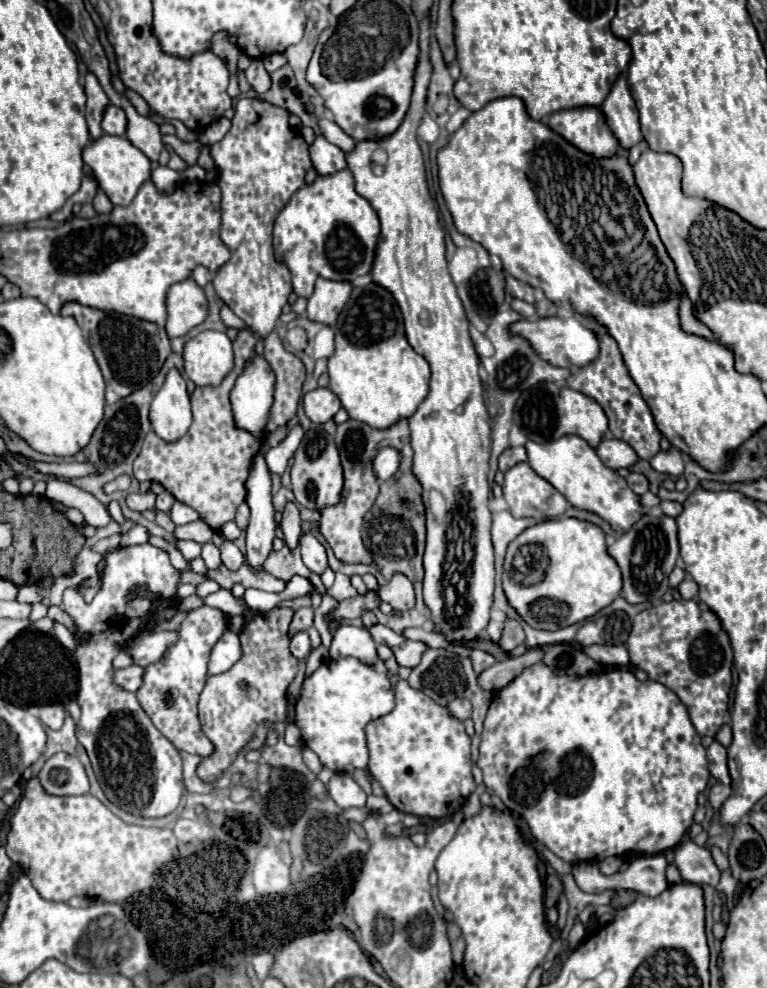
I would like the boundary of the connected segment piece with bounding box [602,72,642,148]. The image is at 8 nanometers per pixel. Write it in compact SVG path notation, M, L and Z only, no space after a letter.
M624 72L612 84L610 94L602 102L602 112L606 112L606 120L614 136L618 136L624 148L632 148L636 142L642 140L640 124L638 124L638 110L630 96Z

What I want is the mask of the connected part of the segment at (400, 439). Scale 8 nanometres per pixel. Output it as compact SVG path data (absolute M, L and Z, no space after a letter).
M346 420L344 424L338 424L336 428L336 446L342 458L342 468L344 468L344 488L340 502L334 506L326 506L320 510L320 534L324 536L326 544L332 548L334 556L344 562L344 564L374 564L372 554L362 542L362 526L364 526L364 516L366 512L374 506L378 490L380 490L380 480L370 474L370 460L380 448L386 446L406 446L410 442L410 430L408 422L400 420L392 428L386 430L374 430L368 424L362 424L358 420Z

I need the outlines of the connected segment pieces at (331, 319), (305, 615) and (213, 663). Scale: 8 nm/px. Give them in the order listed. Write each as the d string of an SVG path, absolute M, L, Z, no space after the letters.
M318 278L314 294L308 298L308 318L320 324L334 326L338 314L342 312L342 306L348 302L352 292L350 282L336 282Z
M300 608L294 612L294 618L288 626L288 636L294 636L296 632L302 632L302 630L308 630L312 626L312 620L314 620L314 610L312 608Z
M226 630L224 636L218 640L218 644L212 648L208 672L210 674L222 674L230 670L238 660L242 658L242 646L236 632Z

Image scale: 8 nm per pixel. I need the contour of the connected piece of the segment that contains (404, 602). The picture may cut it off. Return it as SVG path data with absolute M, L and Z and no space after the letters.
M392 576L390 582L382 584L380 600L388 602L398 612L408 612L416 604L414 588L412 588L410 580L406 580L406 576Z

